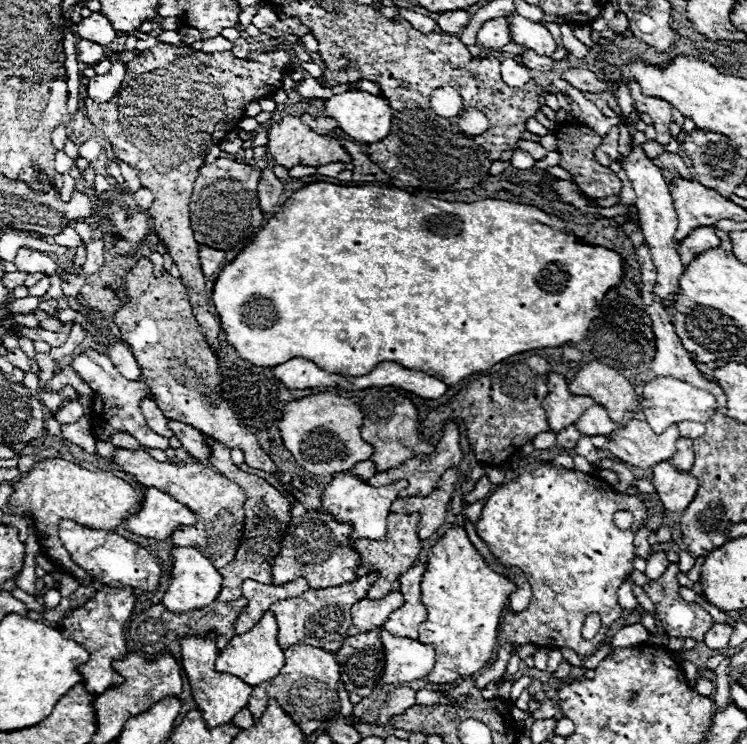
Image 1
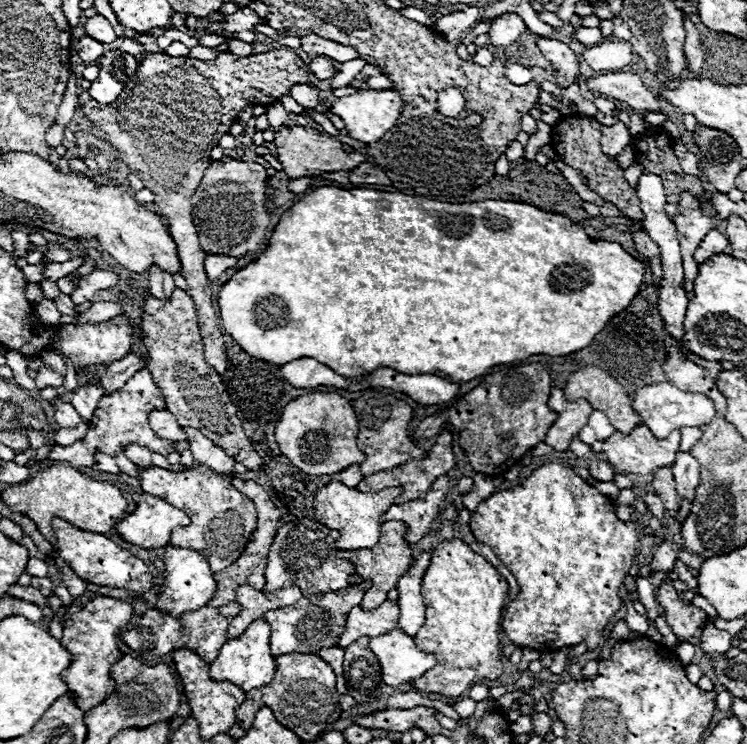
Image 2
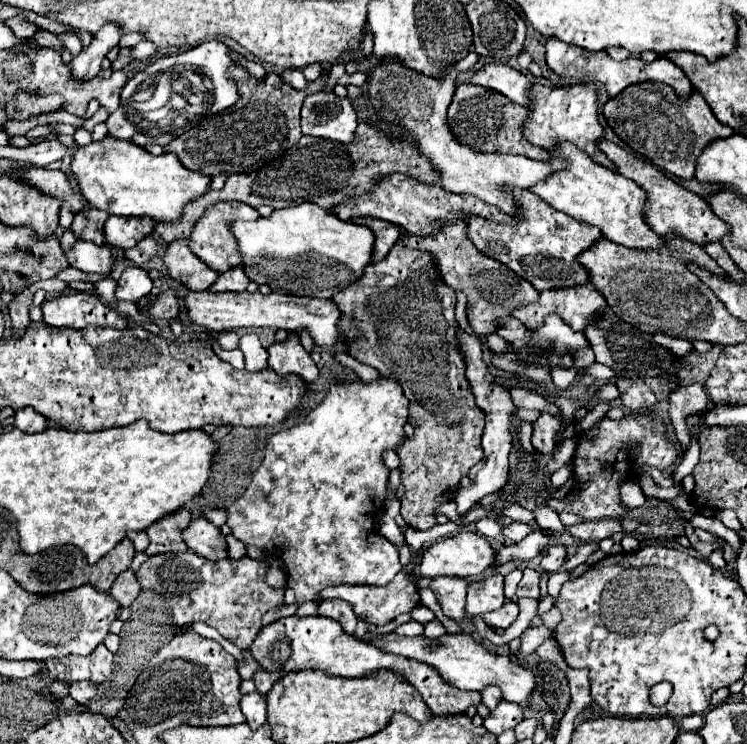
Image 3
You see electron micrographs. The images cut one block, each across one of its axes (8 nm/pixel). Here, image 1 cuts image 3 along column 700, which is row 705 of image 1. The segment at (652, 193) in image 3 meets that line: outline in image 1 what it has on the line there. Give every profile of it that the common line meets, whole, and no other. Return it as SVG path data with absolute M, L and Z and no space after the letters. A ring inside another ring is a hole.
M208 632L206 636L188 636L180 640L182 646L182 668L190 680L190 688L192 688L192 696L196 700L198 710L202 712L202 718L206 722L208 728L216 728L222 724L228 724L246 704L248 698L252 694L252 686L248 686L244 680L232 676L232 674L224 674L218 672L214 662L216 662L216 634Z

